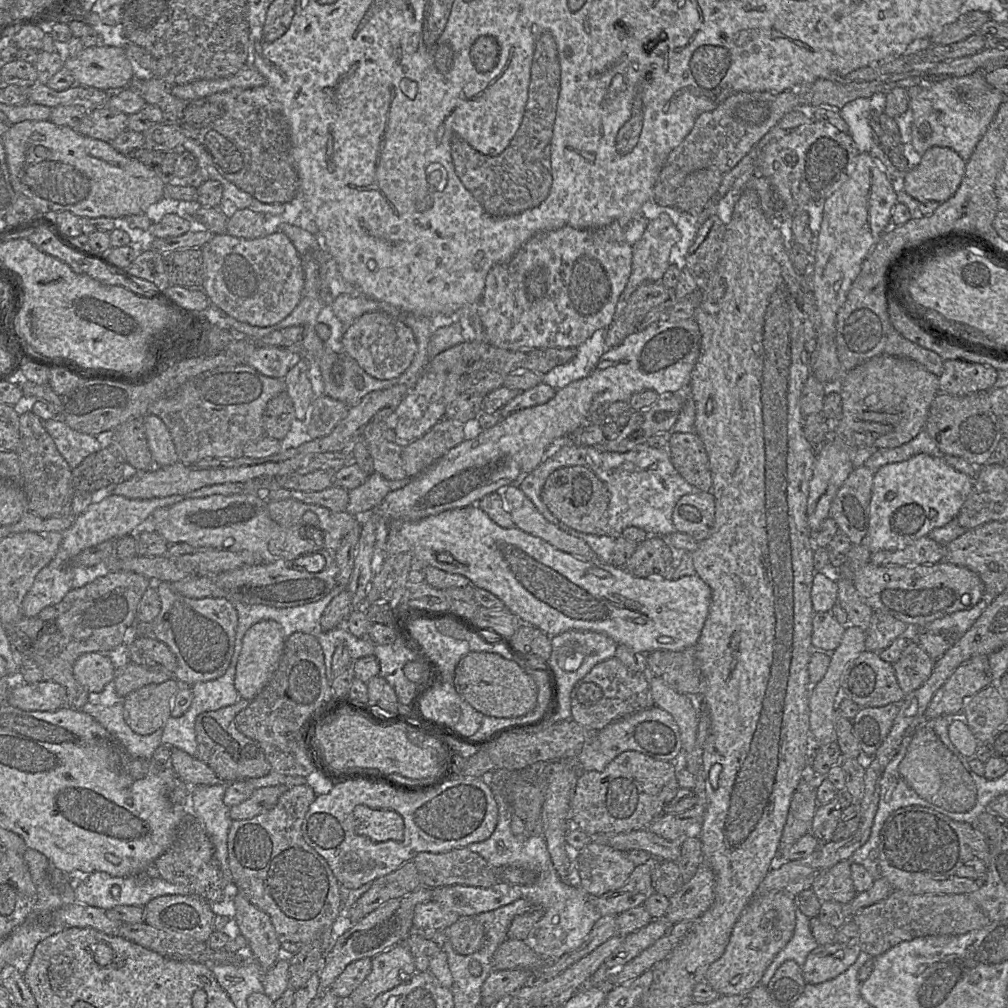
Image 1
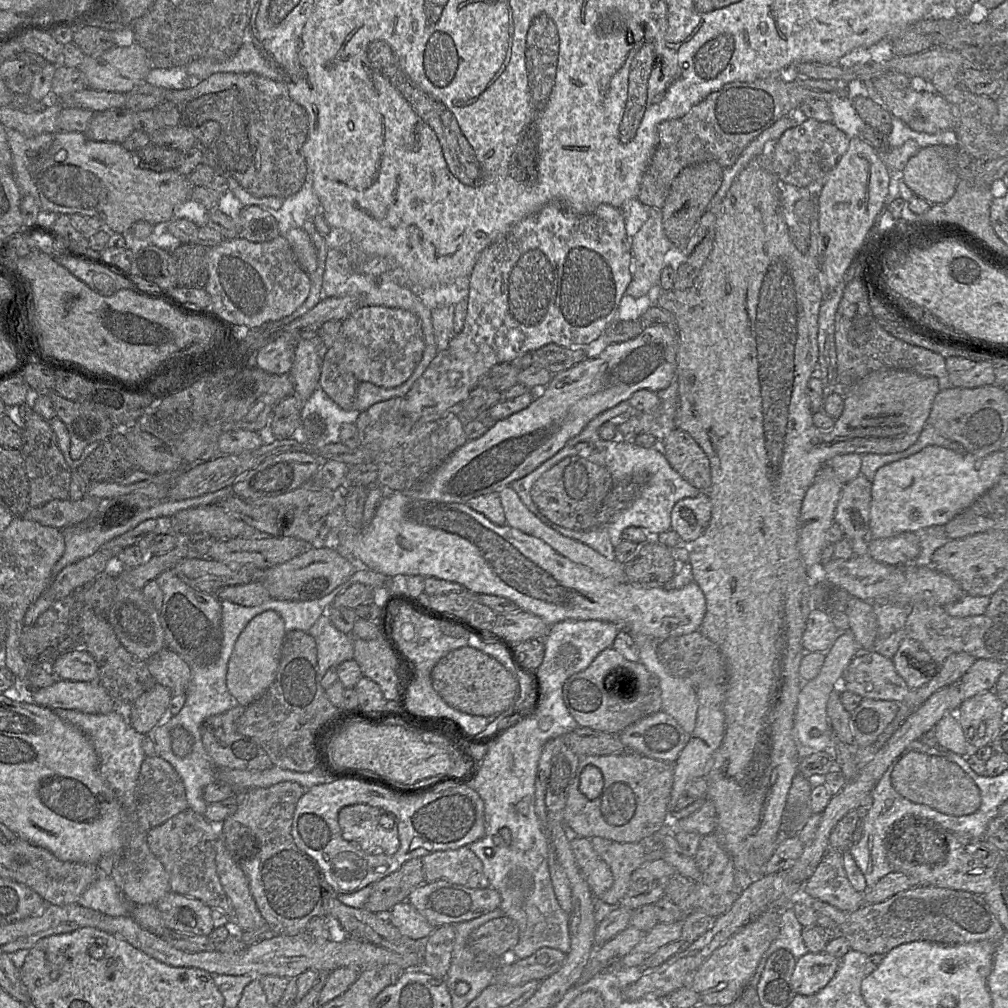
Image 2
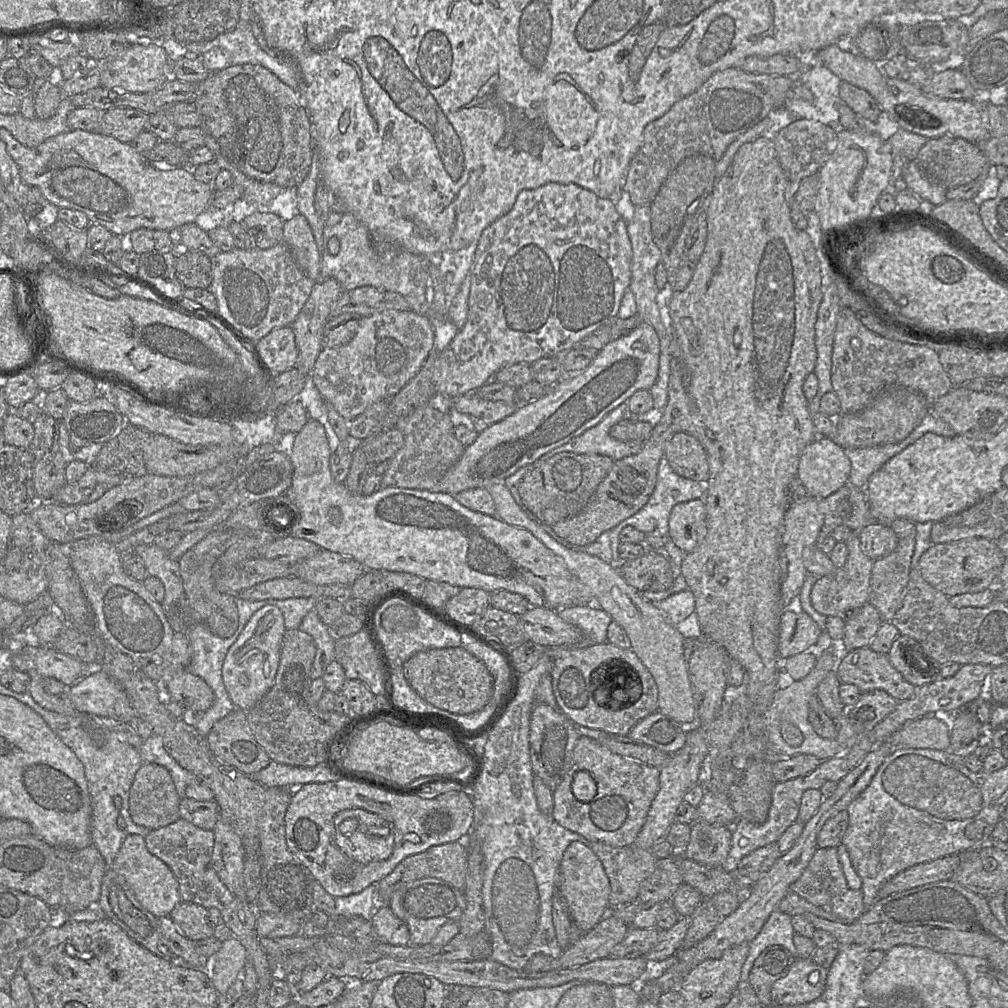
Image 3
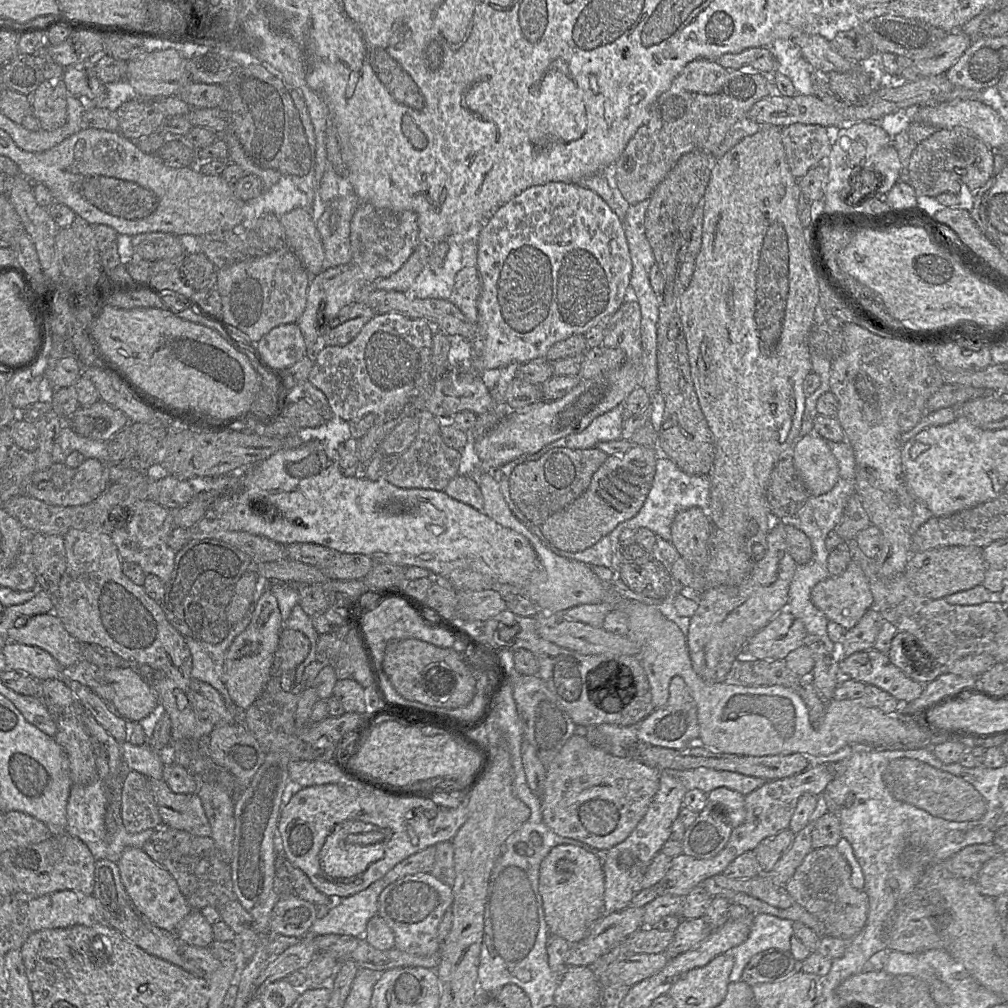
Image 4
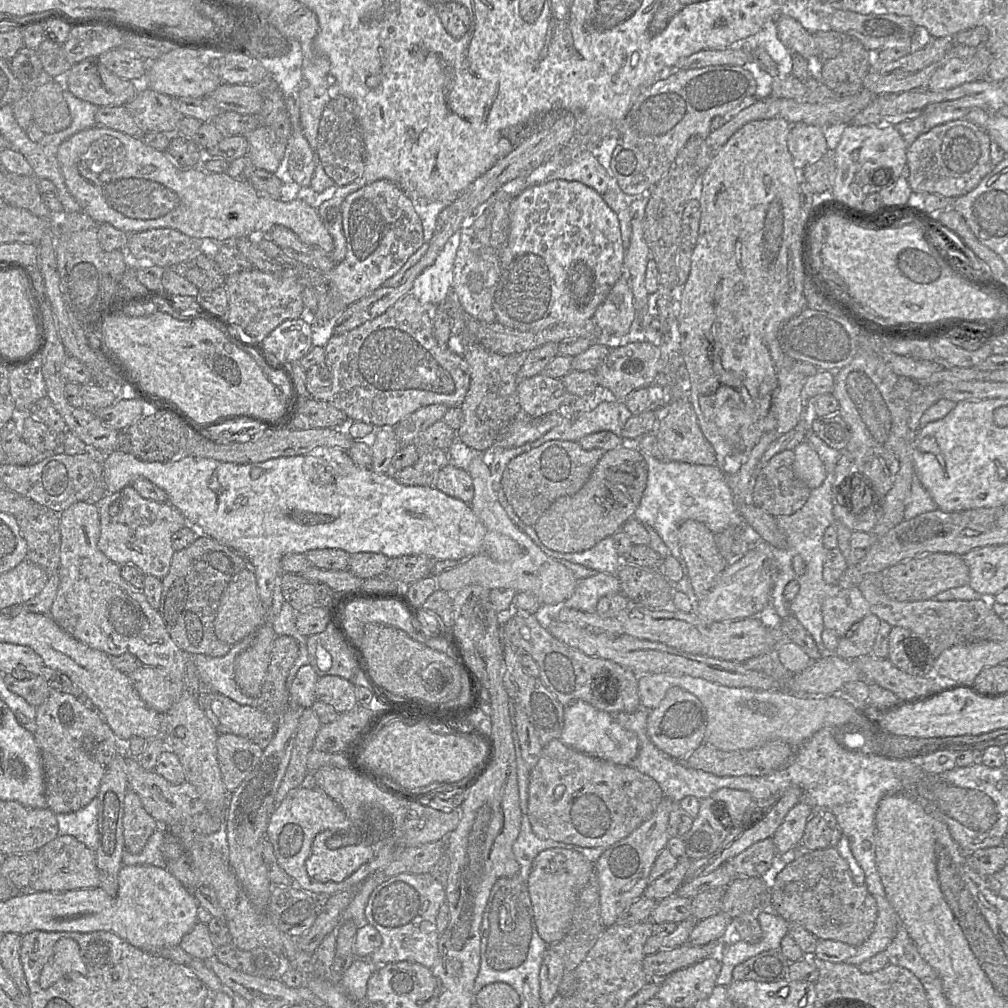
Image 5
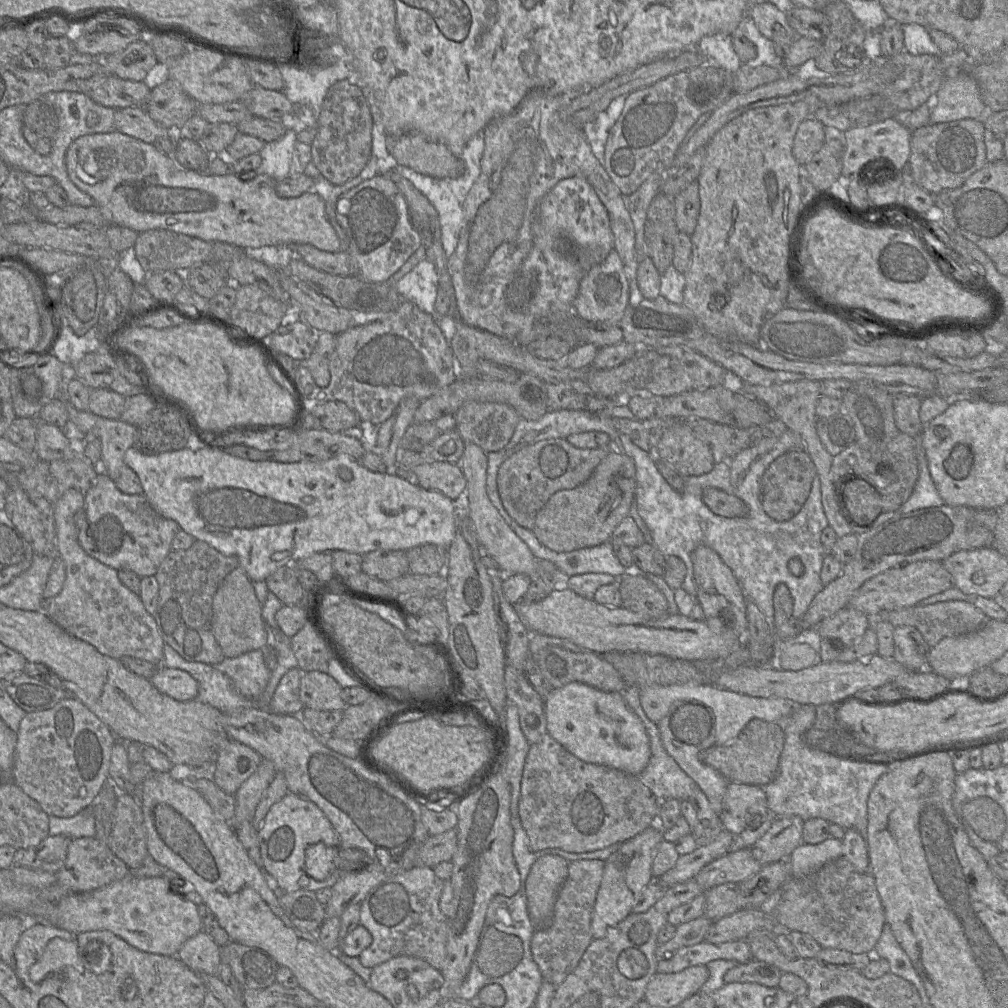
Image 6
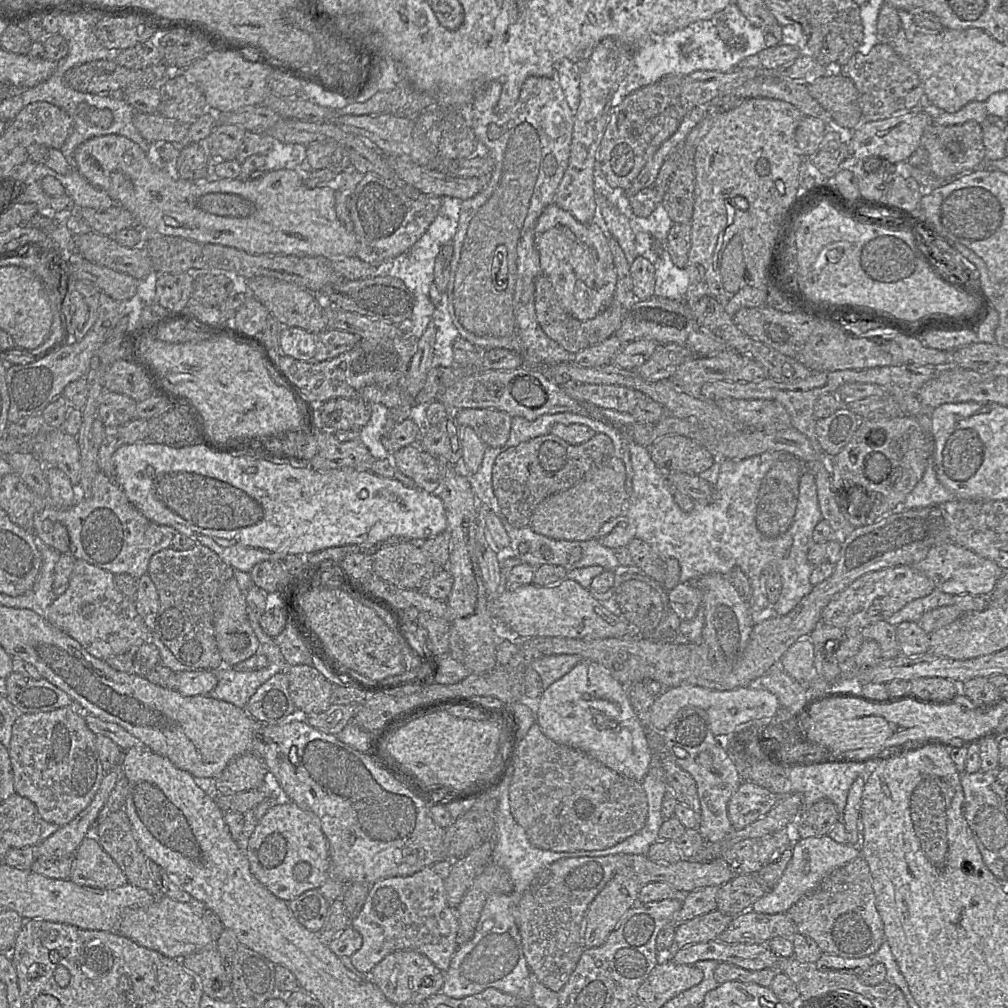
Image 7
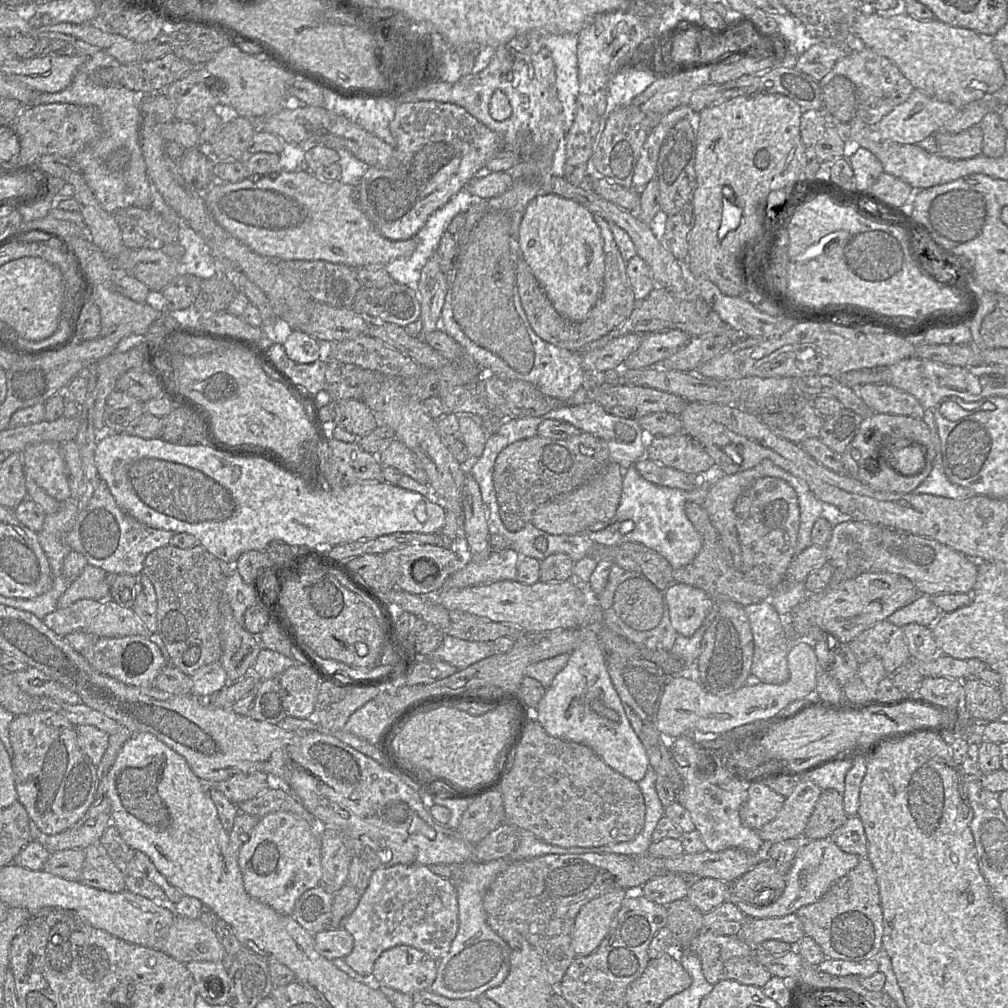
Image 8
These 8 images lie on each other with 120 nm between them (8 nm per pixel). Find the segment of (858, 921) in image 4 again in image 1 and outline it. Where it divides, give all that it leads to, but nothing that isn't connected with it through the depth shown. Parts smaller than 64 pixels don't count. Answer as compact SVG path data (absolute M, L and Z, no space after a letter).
M850 860L840 861L813 882L811 889L821 902L835 901L848 905L856 896L850 865Z

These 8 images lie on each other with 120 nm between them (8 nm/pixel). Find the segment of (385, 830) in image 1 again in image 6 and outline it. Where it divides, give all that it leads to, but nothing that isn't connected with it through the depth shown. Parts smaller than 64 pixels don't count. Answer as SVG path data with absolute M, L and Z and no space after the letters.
M322 842L309 845L304 870L315 880L325 880L334 871L358 871L366 865L366 855L357 848L341 849Z

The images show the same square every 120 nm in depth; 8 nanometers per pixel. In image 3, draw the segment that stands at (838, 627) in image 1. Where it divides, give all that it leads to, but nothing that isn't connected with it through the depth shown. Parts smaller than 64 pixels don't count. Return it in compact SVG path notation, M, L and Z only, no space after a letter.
M794 605L780 616L778 654L781 661L822 642L822 630L805 612Z

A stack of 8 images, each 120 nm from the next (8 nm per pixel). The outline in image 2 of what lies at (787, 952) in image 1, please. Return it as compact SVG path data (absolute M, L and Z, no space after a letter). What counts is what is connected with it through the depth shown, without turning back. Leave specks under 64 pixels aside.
M786 906L781 911L782 927L777 938L762 955L756 971L749 984L756 988L768 958L778 949L786 949L791 952L796 960L808 953L808 949L802 938L803 926L797 920L791 906Z

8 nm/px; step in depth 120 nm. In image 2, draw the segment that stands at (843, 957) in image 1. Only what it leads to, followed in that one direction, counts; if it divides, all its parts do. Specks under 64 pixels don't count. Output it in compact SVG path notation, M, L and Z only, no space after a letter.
M811 953L796 960L791 984L796 994L810 996L824 988L835 975L840 959L828 953Z

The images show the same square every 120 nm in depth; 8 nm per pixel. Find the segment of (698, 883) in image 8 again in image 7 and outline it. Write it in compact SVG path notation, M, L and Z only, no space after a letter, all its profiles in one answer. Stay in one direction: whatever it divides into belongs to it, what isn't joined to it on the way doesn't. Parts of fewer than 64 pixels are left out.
M708 886L682 894L682 906L675 915L673 926L676 927L697 916L717 910L716 896L719 887Z

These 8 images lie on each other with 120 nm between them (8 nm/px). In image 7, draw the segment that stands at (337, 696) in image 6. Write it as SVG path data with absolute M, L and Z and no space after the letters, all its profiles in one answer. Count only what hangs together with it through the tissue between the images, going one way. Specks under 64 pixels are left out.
M295 665L285 670L289 681L291 699L300 712L306 715L320 714L331 706L333 684L316 668Z

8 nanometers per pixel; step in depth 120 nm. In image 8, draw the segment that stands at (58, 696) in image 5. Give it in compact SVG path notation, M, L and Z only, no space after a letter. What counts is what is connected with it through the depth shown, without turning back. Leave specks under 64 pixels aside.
M37 711L15 716L9 725L9 739L13 749L12 769L14 774L15 787L18 794L18 801L25 807L30 820L36 827L46 835L59 834L73 826L93 805L97 789L97 766L81 750L78 740L76 726L69 722L64 716L53 711Z

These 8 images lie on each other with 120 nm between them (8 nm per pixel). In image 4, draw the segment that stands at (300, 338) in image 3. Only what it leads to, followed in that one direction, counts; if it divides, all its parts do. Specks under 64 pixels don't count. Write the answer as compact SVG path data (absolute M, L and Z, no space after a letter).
M360 203L350 223L351 260L312 276L305 310L296 322L313 358L318 337L323 335L330 321L349 304L363 302L376 290L372 287L375 280L388 277L400 269L419 244L418 233L417 215L414 212L392 212Z

